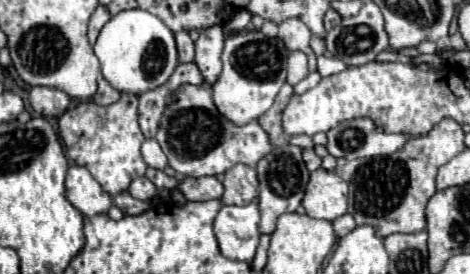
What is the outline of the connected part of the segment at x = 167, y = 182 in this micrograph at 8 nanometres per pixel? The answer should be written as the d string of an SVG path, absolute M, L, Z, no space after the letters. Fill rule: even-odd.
M148 169L148 171L146 171L146 177L148 177L158 189L174 189L176 185L180 185L180 183L184 181L184 177L178 177L178 175L170 177L170 175L166 175L164 171L158 171L158 169Z

